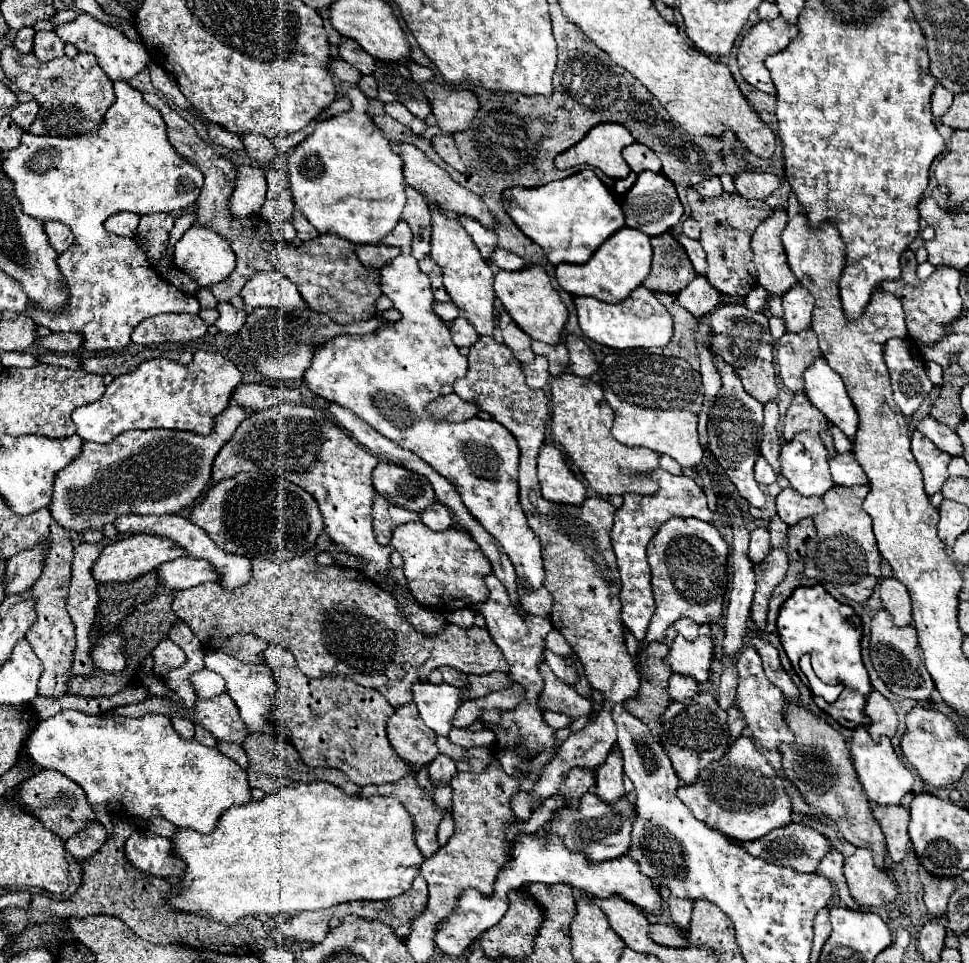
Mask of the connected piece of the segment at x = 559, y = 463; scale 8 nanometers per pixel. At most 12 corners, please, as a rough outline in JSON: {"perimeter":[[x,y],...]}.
{"perimeter":[[542,446],[538,480],[550,502],[580,506],[586,488],[556,446]]}

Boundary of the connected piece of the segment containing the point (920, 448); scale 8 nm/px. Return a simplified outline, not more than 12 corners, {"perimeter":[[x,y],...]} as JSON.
{"perimeter":[[920,432],[912,434],[912,452],[924,474],[928,496],[948,480],[950,454]]}

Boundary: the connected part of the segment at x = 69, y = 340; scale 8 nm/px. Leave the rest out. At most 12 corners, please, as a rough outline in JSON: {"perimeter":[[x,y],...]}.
{"perimeter":[[52,332],[38,338],[40,350],[68,354],[80,348],[80,336]]}

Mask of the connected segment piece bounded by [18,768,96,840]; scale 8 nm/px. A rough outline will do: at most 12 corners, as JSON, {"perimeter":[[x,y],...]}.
{"perimeter":[[44,768],[18,798],[62,840],[96,818],[84,790]]}

